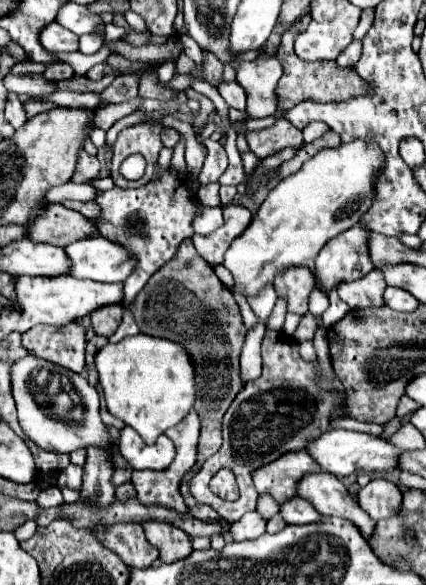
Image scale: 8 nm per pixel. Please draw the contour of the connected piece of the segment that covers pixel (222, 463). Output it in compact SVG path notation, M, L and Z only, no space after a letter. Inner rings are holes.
M266 331L262 341L262 375L256 381L246 383L236 395L222 419L224 443L220 451L202 465L190 483L190 493L196 497L196 501L210 505L230 523L256 509L258 493L252 485L250 473L278 459L282 453L304 449L310 439L328 431L330 415L342 405L338 393L320 389L314 363L305 362L298 353L298 345L291 343L274 331ZM222 467L236 473L240 487L240 497L236 501L218 501L218 497L212 495L208 487L212 475Z

